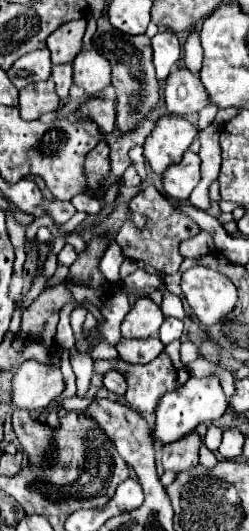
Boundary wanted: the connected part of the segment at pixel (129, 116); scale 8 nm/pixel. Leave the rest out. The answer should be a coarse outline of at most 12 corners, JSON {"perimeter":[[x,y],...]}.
{"perimeter":[[105,16],[93,48],[111,62],[117,126],[129,130],[159,100],[147,36]]}

